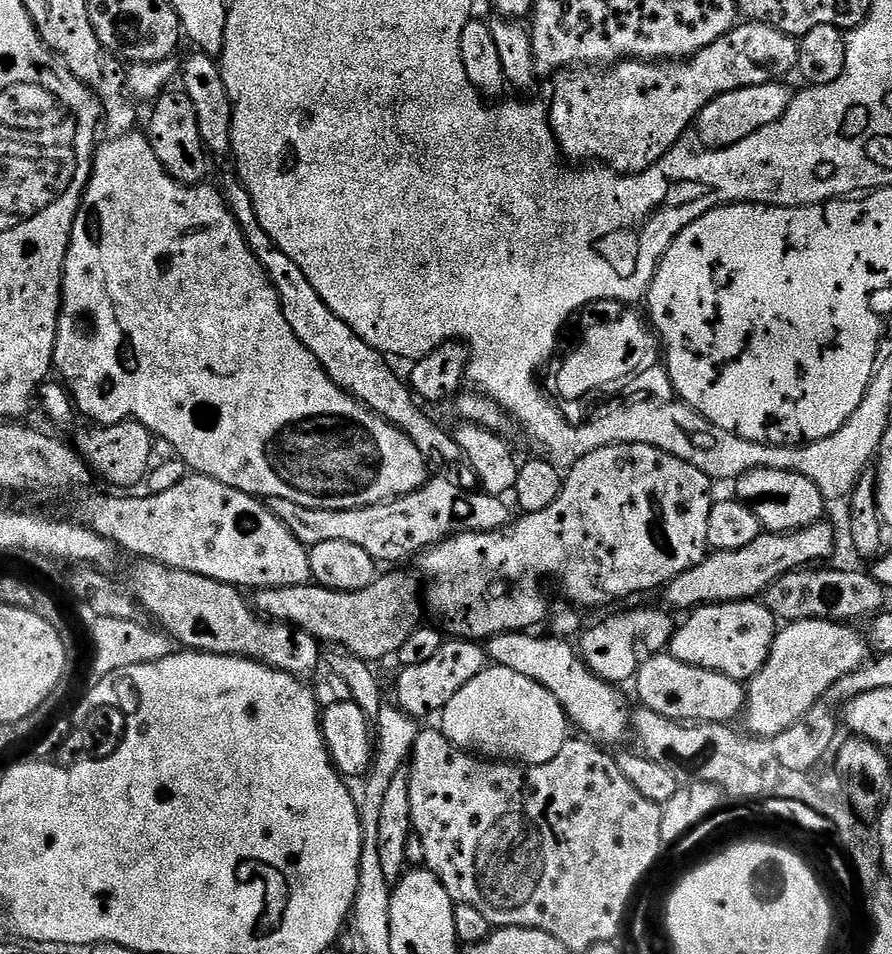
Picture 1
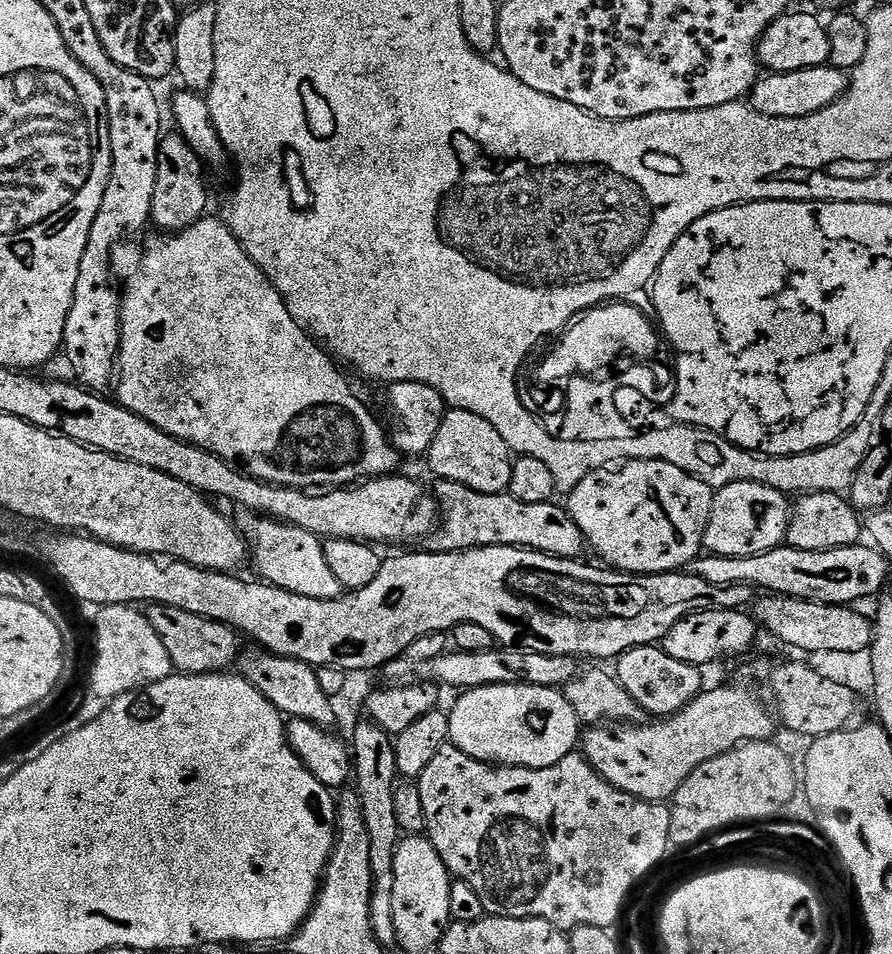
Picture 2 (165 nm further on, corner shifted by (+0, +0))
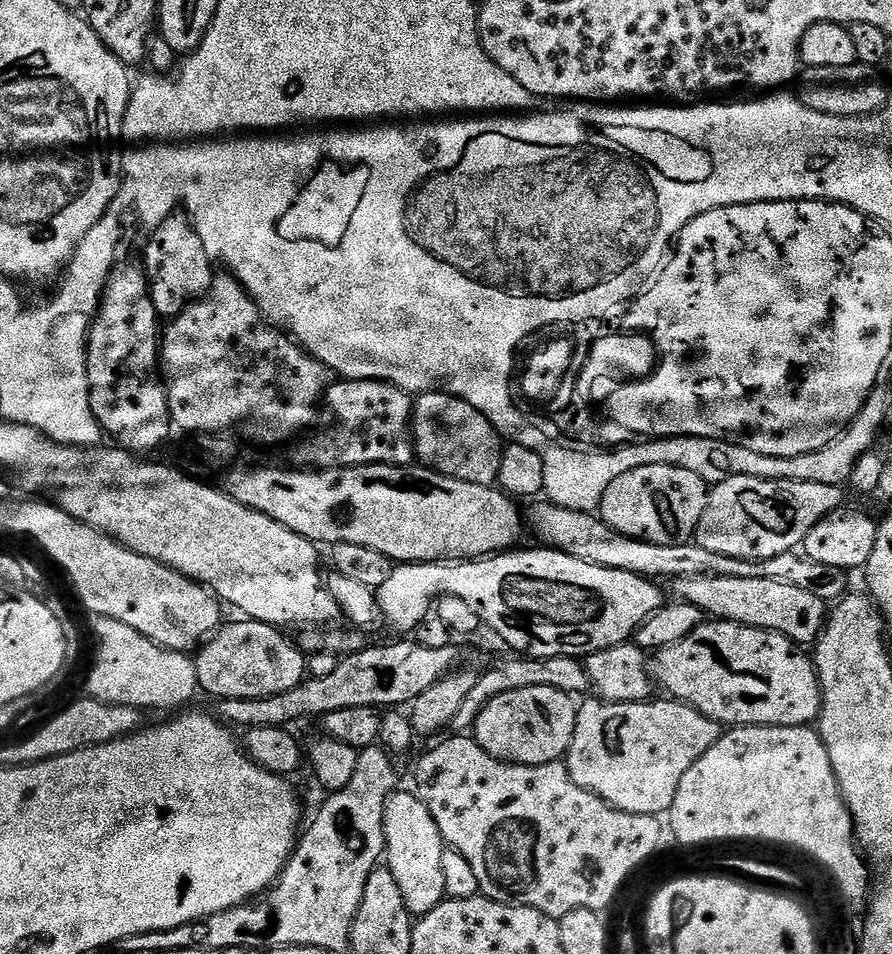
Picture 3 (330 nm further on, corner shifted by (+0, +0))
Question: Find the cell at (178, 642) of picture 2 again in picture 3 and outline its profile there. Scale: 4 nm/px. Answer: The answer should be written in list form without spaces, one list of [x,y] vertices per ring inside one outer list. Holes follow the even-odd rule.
[[[236,619],[240,620],[217,628],[195,653],[201,693],[209,692],[217,701],[253,700],[294,690],[306,679],[305,653],[293,641],[291,644],[281,629],[261,620]]]

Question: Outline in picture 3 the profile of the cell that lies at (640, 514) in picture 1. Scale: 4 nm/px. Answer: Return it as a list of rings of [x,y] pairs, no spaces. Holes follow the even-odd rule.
[[[665,464],[638,466],[638,470],[614,478],[602,498],[598,515],[611,528],[630,538],[654,542],[658,546],[678,546],[695,537],[709,491],[710,485],[698,478],[698,474],[690,474],[690,470]]]

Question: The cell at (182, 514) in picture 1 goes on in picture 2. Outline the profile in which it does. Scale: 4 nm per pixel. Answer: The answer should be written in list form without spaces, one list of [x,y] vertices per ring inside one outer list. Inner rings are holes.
[[[244,514],[238,520],[238,527],[248,542],[250,560],[251,563],[256,563],[261,581],[270,583],[275,588],[285,588],[288,592],[302,594],[306,598],[333,600],[344,595],[346,589],[330,568],[321,537],[293,524],[259,514]]]

